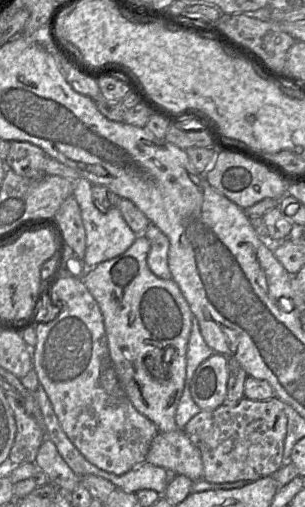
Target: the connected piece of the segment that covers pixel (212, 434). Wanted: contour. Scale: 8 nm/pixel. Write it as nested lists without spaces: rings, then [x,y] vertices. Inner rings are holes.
[[[277,397],[269,400],[249,400],[242,398],[237,403],[226,402],[212,411],[201,410],[183,429],[191,442],[199,449],[203,463],[203,479],[210,483],[236,481],[253,482],[272,476],[282,466],[284,441],[287,433],[287,416],[284,402]]]

